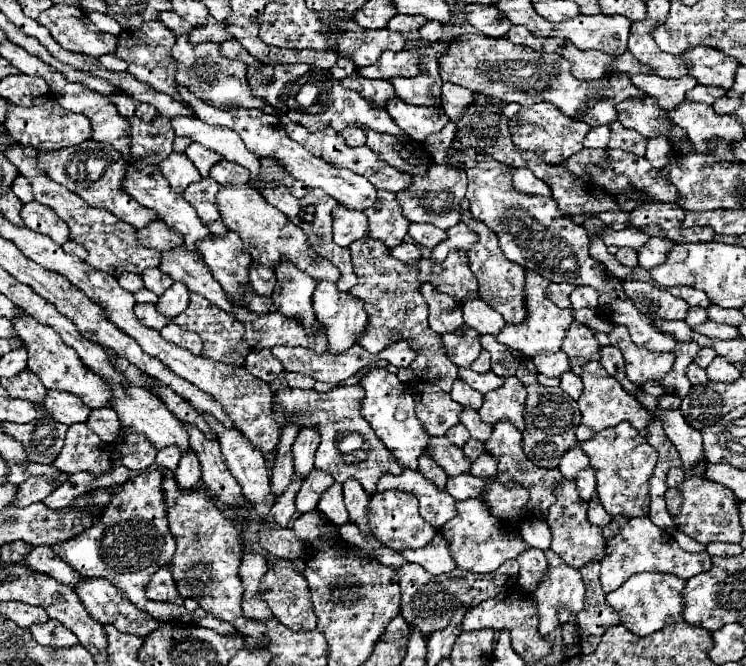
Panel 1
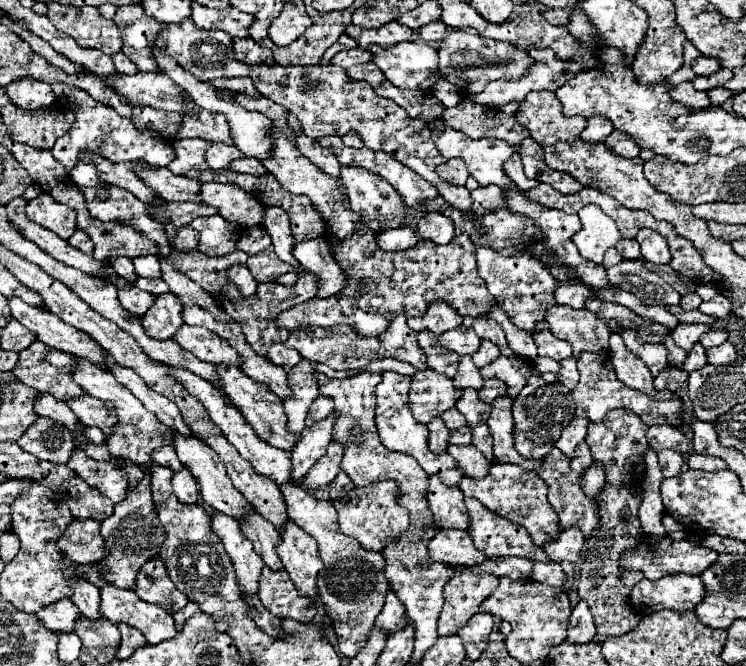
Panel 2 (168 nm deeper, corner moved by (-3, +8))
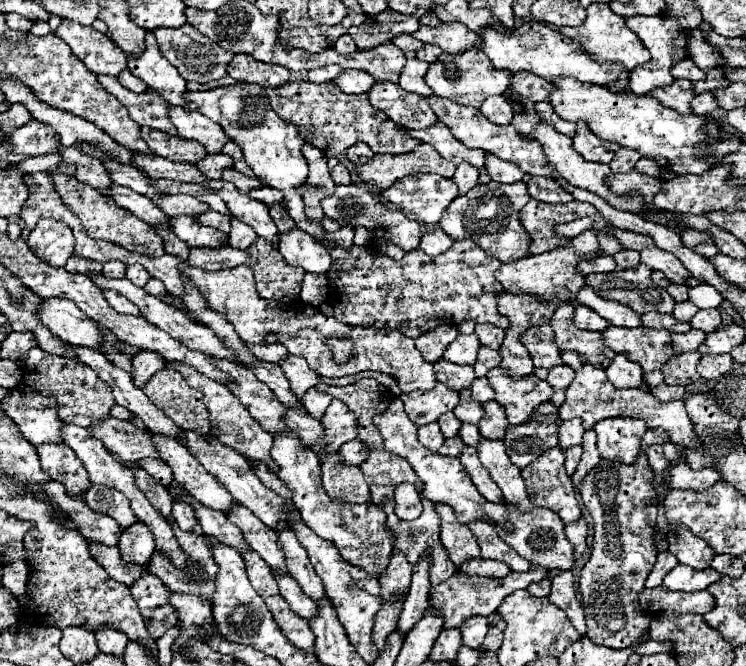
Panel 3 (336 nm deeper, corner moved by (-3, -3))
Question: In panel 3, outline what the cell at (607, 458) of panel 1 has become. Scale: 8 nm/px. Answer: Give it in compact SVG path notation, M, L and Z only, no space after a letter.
M607 418L595 424L593 430L597 434L597 448L603 460L631 464L639 454L647 426L637 418Z

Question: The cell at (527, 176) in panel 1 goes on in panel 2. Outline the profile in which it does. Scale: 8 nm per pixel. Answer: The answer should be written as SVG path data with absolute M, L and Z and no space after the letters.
M513 153L513 155L505 161L503 171L505 171L505 175L507 175L521 191L527 191L527 189L539 185L539 181L531 181L531 179L525 177L525 173L523 173L523 163L521 163L519 153Z

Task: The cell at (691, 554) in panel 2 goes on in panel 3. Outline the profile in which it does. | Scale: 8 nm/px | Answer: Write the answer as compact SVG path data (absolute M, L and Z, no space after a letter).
M677 564L673 570L667 572L667 576L663 578L663 586L667 590L683 590L683 592L697 592L697 590L705 590L709 584L717 582L721 578L719 572L715 572L713 568L705 568L705 570L695 570L691 566L685 564Z

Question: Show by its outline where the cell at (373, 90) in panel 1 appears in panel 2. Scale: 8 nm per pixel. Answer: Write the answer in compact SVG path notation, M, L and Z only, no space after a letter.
M365 63L365 65L355 65L355 67L349 67L347 69L347 75L351 79L357 79L357 81L367 81L369 85L377 87L385 77L381 73L381 69L373 63Z

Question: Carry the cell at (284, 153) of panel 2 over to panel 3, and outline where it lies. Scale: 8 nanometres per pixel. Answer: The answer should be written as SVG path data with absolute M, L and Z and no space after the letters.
M237 84L237 86L207 90L207 92L185 92L185 98L189 100L187 110L199 110L201 114L209 116L213 122L217 122L223 128L223 132L227 132L227 136L233 142L239 144L245 162L261 182L275 186L283 192L283 202L287 206L287 212L301 230L309 232L317 240L323 240L323 246L327 248L337 246L337 242L325 238L327 232L323 230L321 224L315 224L315 220L307 220L303 198L297 192L297 186L301 186L307 178L307 160L301 152L303 140L299 138L297 128L293 124L281 120L275 114L259 84Z

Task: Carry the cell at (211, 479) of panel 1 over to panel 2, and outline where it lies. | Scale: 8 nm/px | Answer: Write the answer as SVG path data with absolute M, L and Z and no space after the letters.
M251 507L251 513L239 521L243 533L251 539L255 551L261 555L261 559L265 561L265 565L269 569L283 569L283 563L277 555L277 545L279 545L279 533L277 529L267 523L263 517L259 517L259 513L255 513L255 509Z

